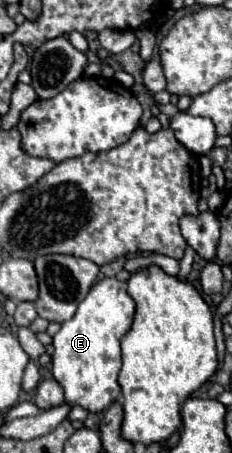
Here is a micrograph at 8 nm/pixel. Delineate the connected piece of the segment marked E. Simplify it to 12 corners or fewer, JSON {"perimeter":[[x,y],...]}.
{"perimeter":[[97,281],[53,337],[65,403],[89,413],[121,393],[127,281]]}

